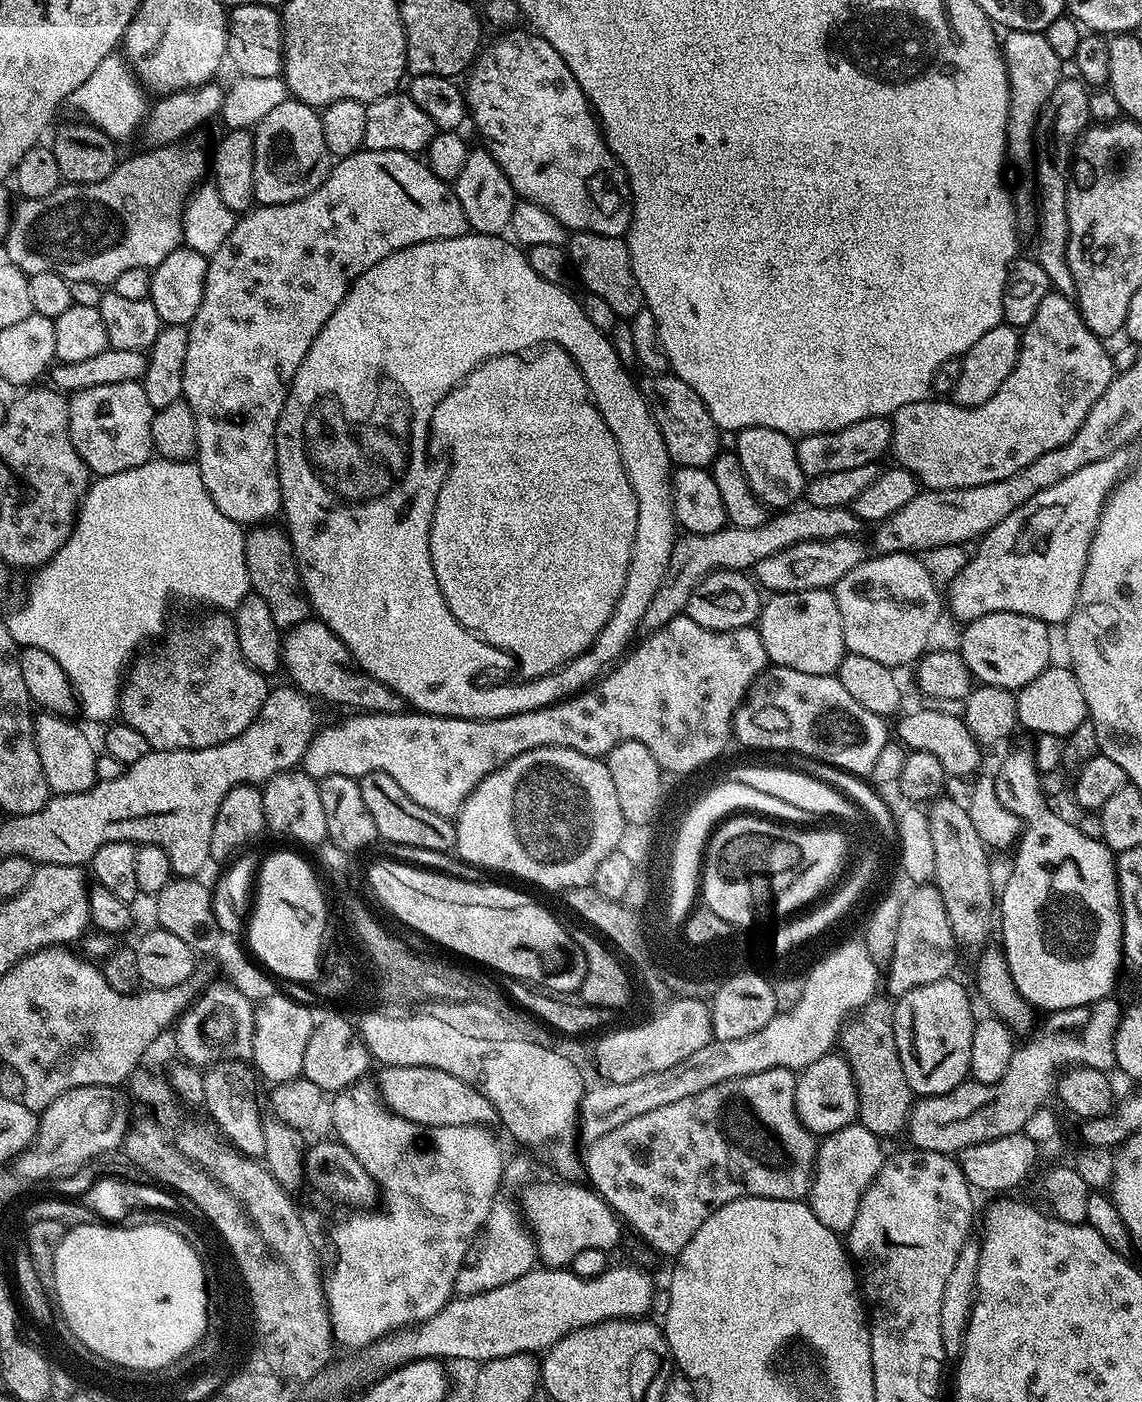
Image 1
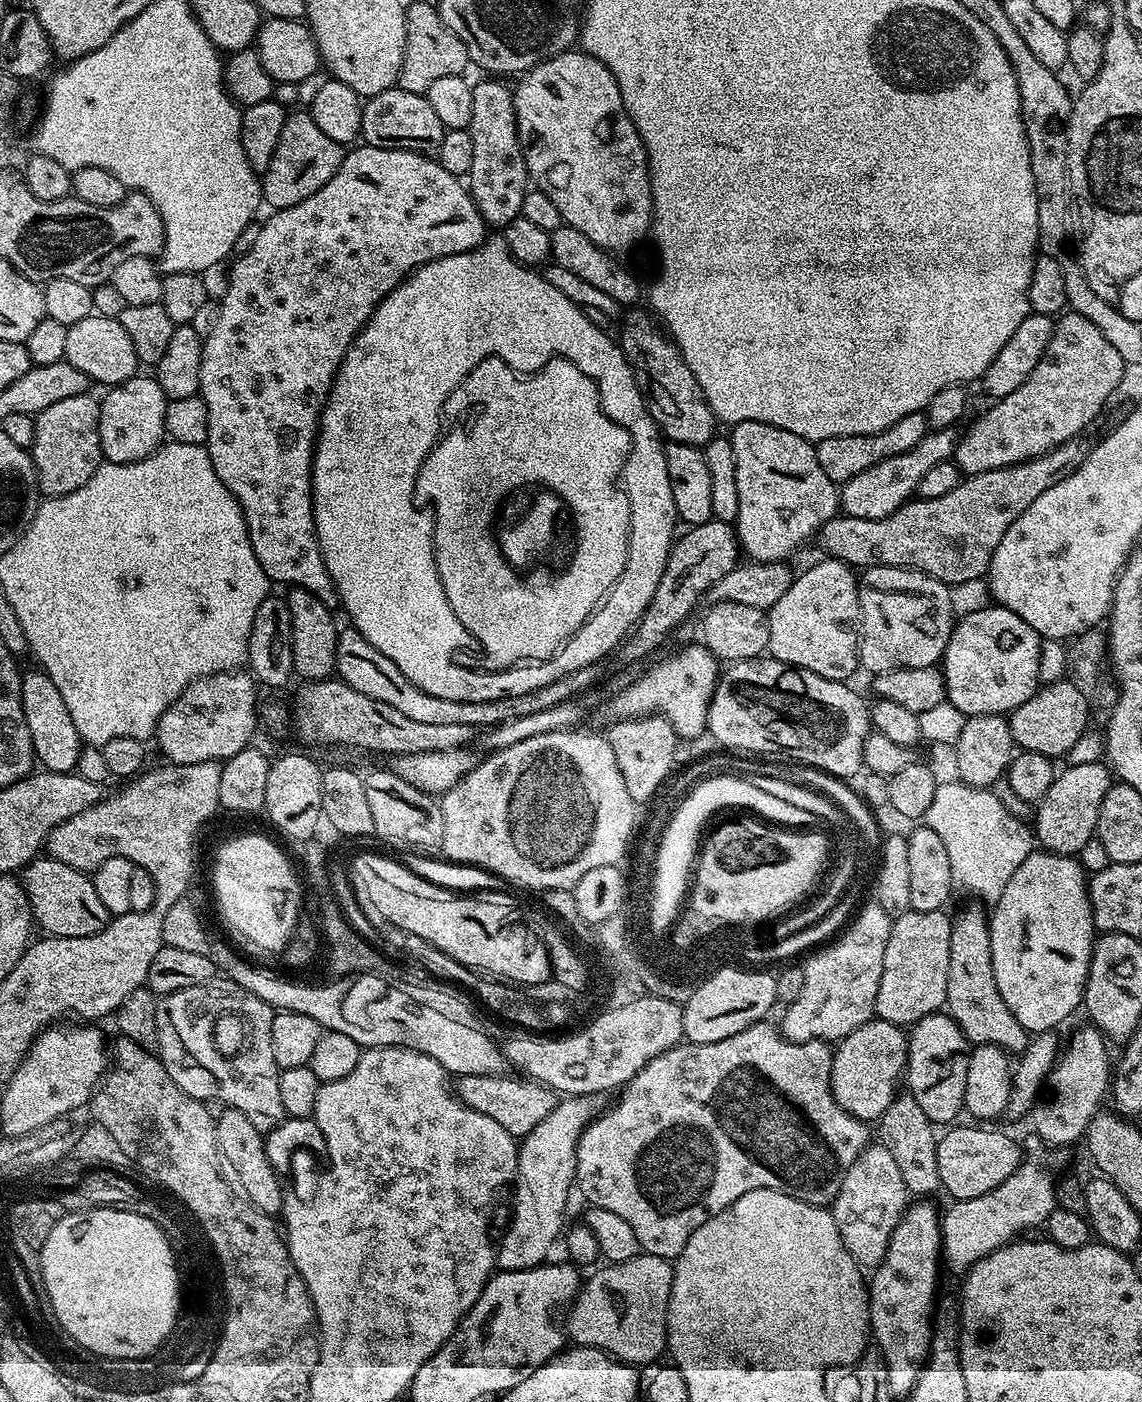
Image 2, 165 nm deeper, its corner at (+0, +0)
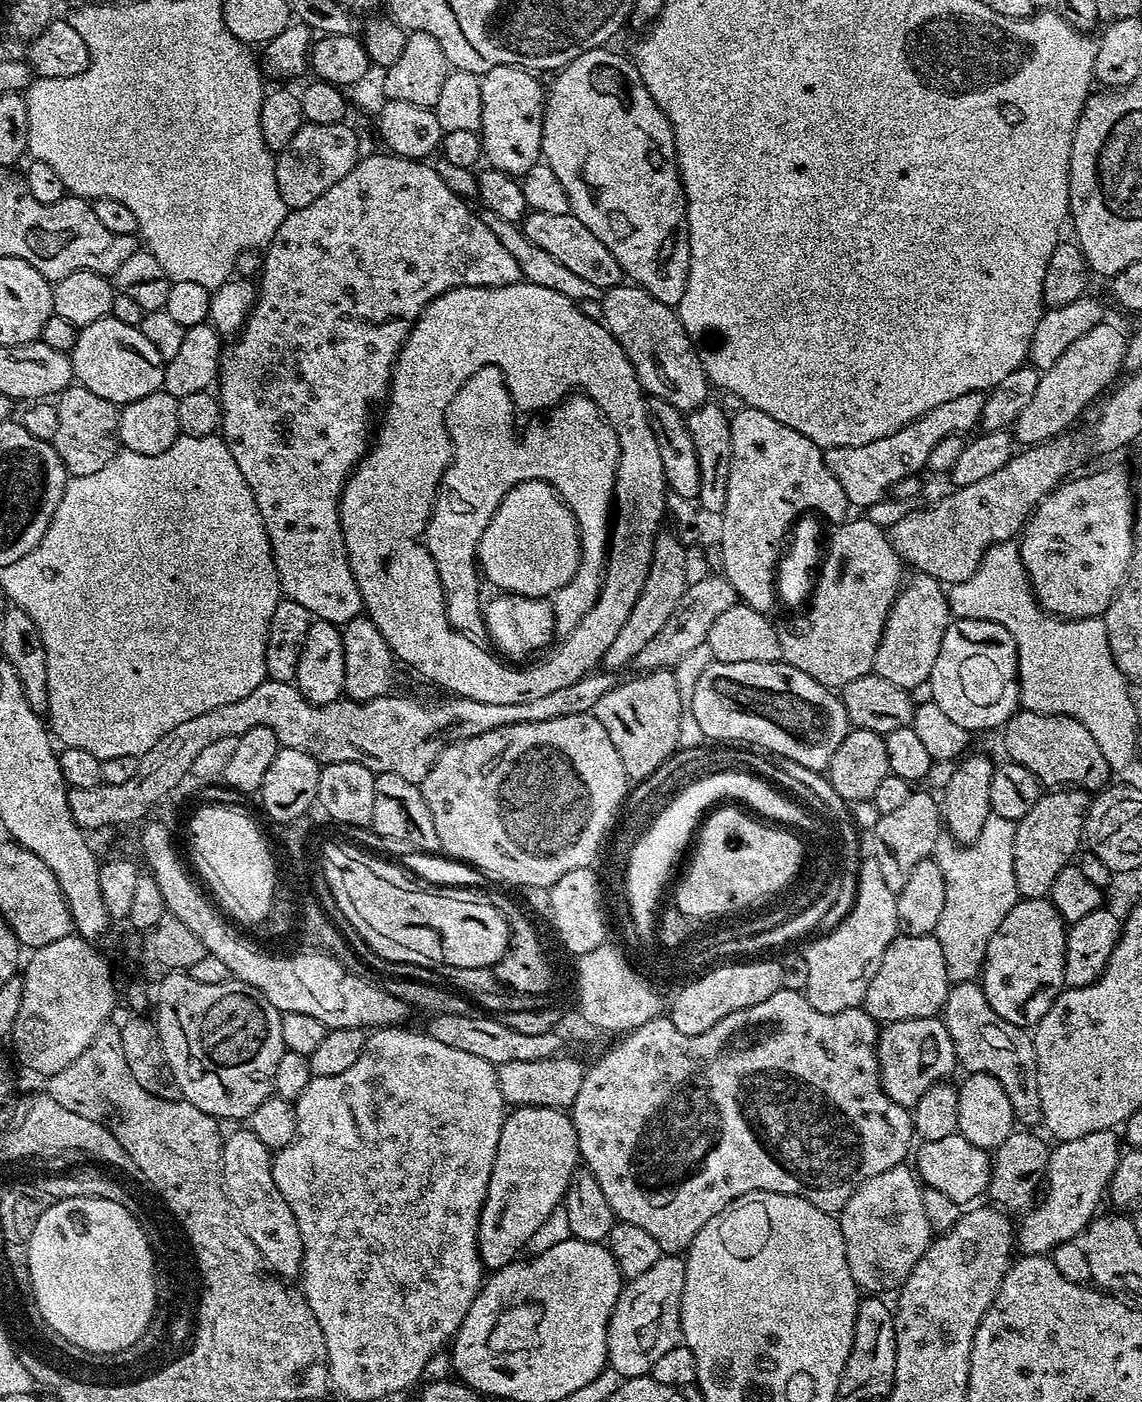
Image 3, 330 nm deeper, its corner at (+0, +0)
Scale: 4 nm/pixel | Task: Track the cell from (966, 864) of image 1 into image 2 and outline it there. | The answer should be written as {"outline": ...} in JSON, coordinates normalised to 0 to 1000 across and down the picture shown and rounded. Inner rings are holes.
{"outline":[[[848,643],[841,651],[836,651],[832,666],[832,695],[828,698],[828,722],[835,729],[846,738],[849,745],[866,745],[878,748],[884,752],[893,752],[899,747],[902,737],[884,723],[884,718],[877,715],[874,709],[874,700],[870,700],[870,686],[867,680],[867,663],[865,663],[866,651],[858,643]]]}

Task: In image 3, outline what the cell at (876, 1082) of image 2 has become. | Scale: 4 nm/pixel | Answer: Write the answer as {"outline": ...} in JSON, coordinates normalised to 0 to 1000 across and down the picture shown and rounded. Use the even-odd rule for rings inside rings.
{"outline":[[[793,726],[782,730],[773,731],[767,740],[767,754],[771,758],[771,774],[774,780],[786,789],[796,792],[814,777],[814,775],[829,771],[834,764],[838,764],[835,743],[832,743],[832,735],[826,727]]]}

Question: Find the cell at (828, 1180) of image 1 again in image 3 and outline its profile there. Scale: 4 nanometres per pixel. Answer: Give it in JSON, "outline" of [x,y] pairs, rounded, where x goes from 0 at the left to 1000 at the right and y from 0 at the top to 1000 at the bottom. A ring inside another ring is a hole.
{"outline":[[[790,830],[779,835],[772,835],[772,837],[765,837],[765,840],[755,843],[748,852],[744,852],[741,860],[734,865],[734,869],[741,889],[741,900],[750,919],[760,923],[784,922],[797,906],[800,906],[804,897],[811,894],[818,879],[814,872],[811,872],[811,860],[807,860],[808,851],[809,847],[801,835],[794,830]]]}

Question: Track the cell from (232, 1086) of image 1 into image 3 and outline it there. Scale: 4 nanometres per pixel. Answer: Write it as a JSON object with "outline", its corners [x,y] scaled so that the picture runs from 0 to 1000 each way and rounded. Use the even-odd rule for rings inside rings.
{"outline":[[[210,803],[208,807],[195,811],[193,835],[196,837],[196,847],[200,850],[200,856],[203,863],[214,875],[214,879],[228,894],[229,899],[243,911],[264,909],[266,904],[264,880],[261,872],[257,872],[257,865],[250,860],[247,849],[243,849],[238,837],[239,822],[216,803]]]}

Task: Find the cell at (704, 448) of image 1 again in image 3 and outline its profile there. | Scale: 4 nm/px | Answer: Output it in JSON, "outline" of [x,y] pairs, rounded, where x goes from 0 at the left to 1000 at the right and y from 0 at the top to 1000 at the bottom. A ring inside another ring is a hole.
{"outline":[[[544,201],[539,205],[532,206],[528,209],[525,217],[525,228],[529,233],[532,235],[534,239],[539,242],[541,247],[545,247],[548,255],[552,255],[552,258],[555,261],[555,267],[559,270],[561,277],[567,282],[581,284],[582,287],[587,287],[587,290],[590,290],[600,295],[613,290],[621,285],[622,275],[620,268],[616,265],[609,248],[604,244],[595,226],[582,215],[573,213],[568,208],[557,205],[553,201]]]}

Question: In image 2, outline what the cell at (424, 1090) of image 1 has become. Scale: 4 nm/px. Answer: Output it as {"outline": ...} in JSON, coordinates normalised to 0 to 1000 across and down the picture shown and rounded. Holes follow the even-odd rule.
{"outline":[[[408,766],[400,767],[398,770],[398,778],[405,787],[412,789],[412,792],[419,792],[419,795],[426,795],[426,797],[433,797],[433,800],[436,800],[440,806],[443,806],[453,812],[458,812],[485,792],[489,787],[489,782],[482,776],[471,772],[470,770],[460,769],[455,766],[445,767]]]}

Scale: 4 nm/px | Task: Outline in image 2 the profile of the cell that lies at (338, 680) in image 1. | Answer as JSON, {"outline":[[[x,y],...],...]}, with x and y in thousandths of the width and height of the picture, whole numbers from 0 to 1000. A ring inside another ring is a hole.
{"outline":[[[302,447],[297,449],[294,454],[294,478],[293,481],[297,484],[302,485],[310,492],[314,492],[317,495],[321,495],[323,498],[331,498],[331,501],[339,501],[340,503],[345,504],[345,506],[352,506],[352,510],[365,515],[374,515],[382,517],[406,516],[407,518],[415,517],[419,521],[431,519],[433,516],[440,516],[452,512],[461,512],[461,509],[471,509],[475,506],[482,506],[482,504],[489,504],[496,499],[504,499],[517,490],[524,482],[525,476],[523,474],[510,475],[510,478],[503,478],[500,481],[495,481],[494,483],[489,484],[486,486],[482,486],[482,489],[474,489],[472,492],[464,492],[461,495],[447,495],[443,498],[433,498],[433,501],[397,501],[394,498],[380,498],[380,495],[373,495],[373,492],[366,492],[335,464],[330,464],[328,461],[324,461],[320,455],[313,449]]]}

